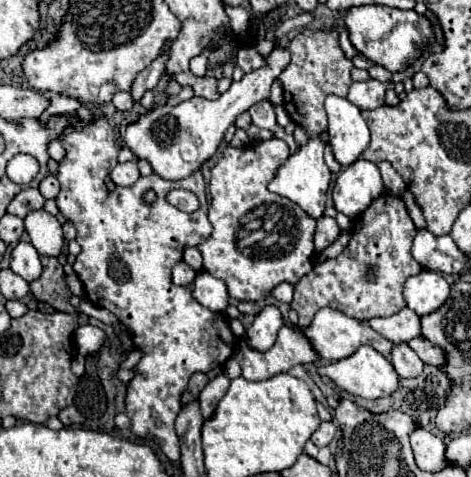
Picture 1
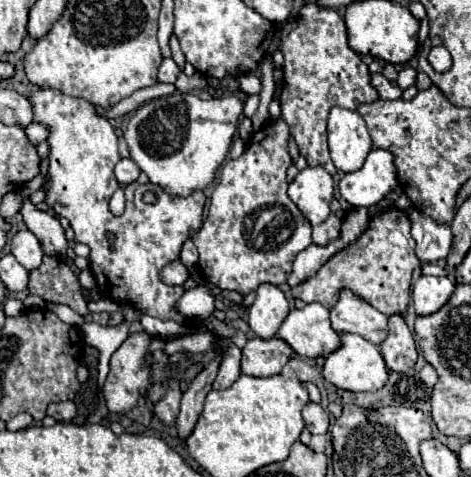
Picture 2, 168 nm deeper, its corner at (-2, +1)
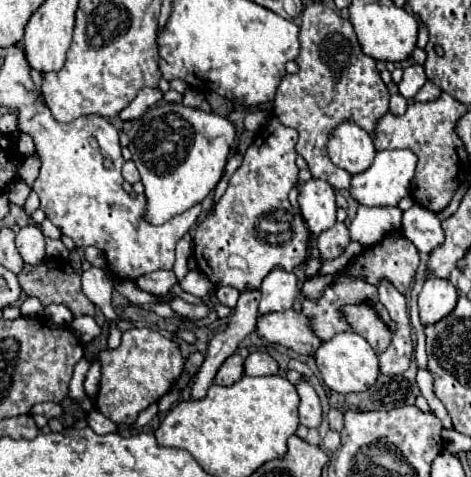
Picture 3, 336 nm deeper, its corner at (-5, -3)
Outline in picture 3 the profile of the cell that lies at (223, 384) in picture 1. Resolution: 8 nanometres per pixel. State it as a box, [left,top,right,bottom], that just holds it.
[215,354,243,386]

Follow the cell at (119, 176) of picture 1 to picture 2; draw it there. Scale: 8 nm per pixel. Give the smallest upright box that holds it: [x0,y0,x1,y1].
[114,158,140,186]

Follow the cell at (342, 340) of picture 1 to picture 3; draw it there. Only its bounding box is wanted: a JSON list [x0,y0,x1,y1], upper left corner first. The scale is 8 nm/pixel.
[257,312,321,356]

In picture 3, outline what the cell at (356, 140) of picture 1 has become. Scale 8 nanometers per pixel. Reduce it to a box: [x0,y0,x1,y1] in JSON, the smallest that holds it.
[327,122,375,174]

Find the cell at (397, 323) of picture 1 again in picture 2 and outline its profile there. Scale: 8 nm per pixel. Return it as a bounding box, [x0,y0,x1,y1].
[330,290,388,344]

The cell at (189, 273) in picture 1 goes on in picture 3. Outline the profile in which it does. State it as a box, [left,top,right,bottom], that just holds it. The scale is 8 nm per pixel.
[135,270,177,296]

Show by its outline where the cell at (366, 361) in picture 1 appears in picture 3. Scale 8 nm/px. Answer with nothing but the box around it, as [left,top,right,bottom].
[313,332,379,392]

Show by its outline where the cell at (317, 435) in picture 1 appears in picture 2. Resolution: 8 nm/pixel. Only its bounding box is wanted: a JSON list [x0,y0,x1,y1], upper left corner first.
[302,402,330,434]

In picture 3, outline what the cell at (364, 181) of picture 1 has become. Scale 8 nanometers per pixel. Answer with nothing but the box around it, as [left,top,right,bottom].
[351,148,417,206]

